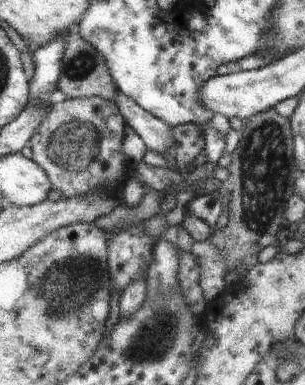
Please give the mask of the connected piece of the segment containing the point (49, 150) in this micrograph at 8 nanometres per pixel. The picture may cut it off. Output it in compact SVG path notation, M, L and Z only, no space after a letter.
M82 97L50 105L46 116L33 133L30 147L32 160L48 174L54 190L58 190L64 198L82 198L102 189L112 190L116 182L124 178L124 172L128 170L124 140L124 117L118 105L100 97Z

